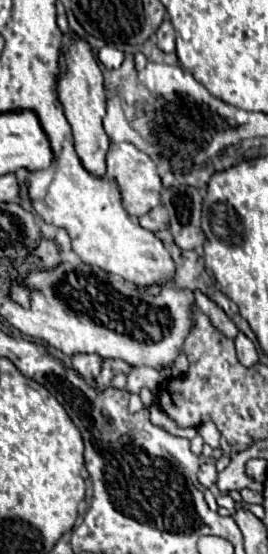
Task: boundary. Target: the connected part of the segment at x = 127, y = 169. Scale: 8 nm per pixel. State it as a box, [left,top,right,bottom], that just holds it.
[107,142,161,218]

